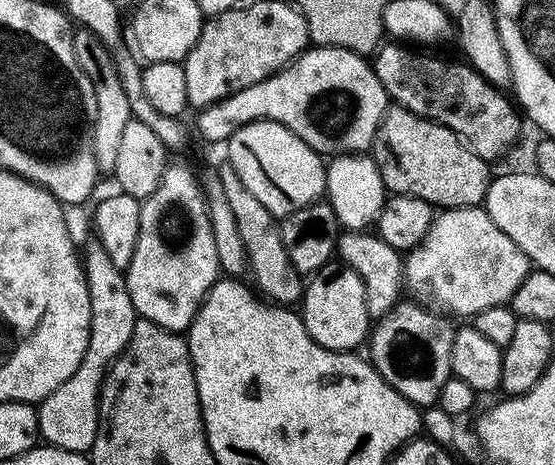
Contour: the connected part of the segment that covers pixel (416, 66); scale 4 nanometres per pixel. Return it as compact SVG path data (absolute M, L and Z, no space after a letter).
M405 43L389 44L393 45L382 44L372 54L371 64L392 104L438 121L471 151L475 151L479 159L490 163L496 163L520 139L523 117L518 106L510 98L509 102L498 86L476 73L472 65L461 59L448 61L445 57L436 57L433 51L416 53L413 50L416 48Z

